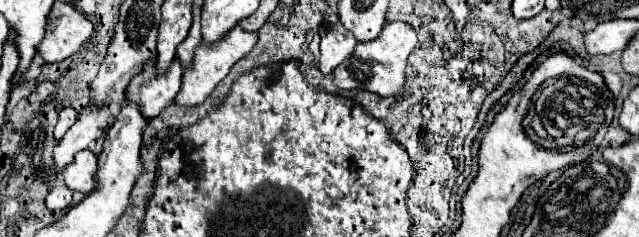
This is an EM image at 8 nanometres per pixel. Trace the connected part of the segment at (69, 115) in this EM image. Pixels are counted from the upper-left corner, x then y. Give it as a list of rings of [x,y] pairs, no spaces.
[[[64,108],[62,112],[60,112],[60,118],[58,118],[58,124],[56,124],[56,128],[54,128],[54,138],[56,140],[62,140],[64,138],[64,134],[68,132],[68,128],[76,122],[76,118],[78,118],[78,112],[74,110],[74,108]]]

